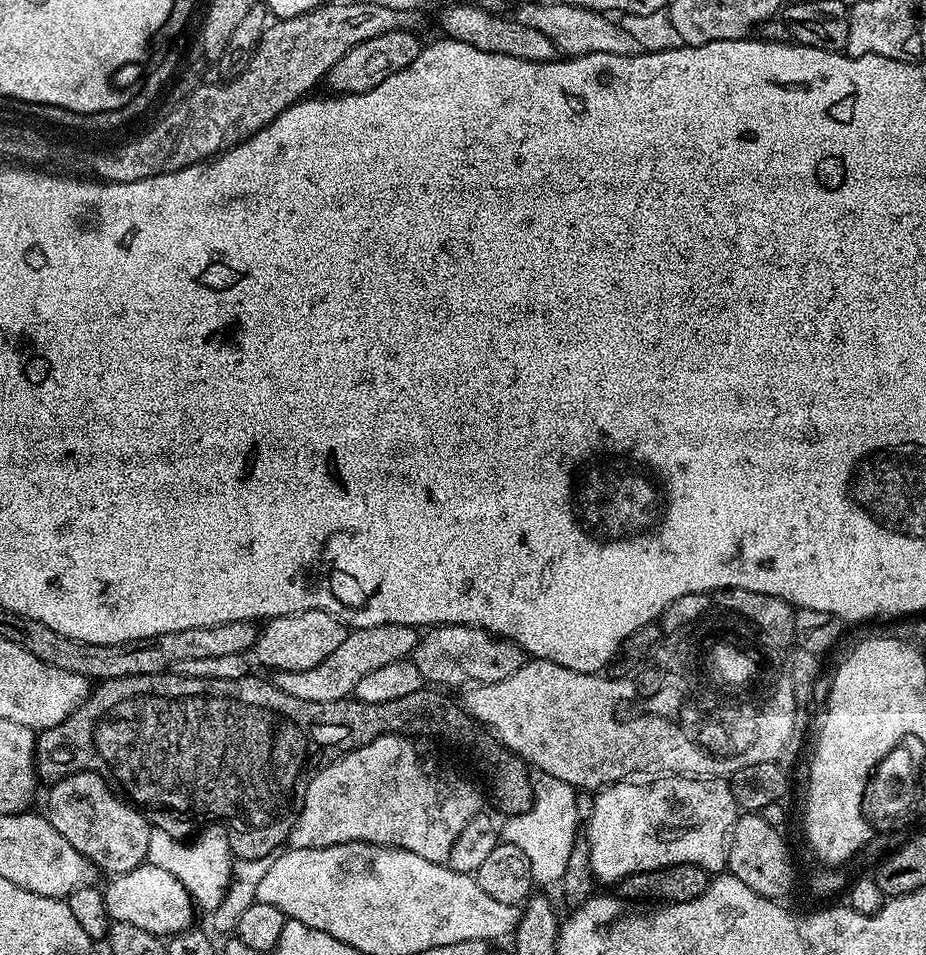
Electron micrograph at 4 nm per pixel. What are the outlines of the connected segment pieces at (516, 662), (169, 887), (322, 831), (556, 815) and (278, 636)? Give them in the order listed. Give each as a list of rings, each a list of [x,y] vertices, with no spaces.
[[[441,624],[427,629],[410,658],[429,685],[445,689],[502,682],[526,663],[524,649],[513,640],[497,638],[482,628],[467,628],[465,624]]]
[[[147,862],[125,876],[112,876],[103,889],[109,921],[138,926],[161,938],[171,938],[193,927],[194,905],[191,896],[172,874]]]
[[[403,734],[380,736],[321,768],[306,790],[304,805],[292,827],[291,847],[325,848],[350,842],[384,844],[387,848],[401,848],[435,864],[444,864],[454,842],[464,833],[466,822],[481,815],[480,792],[470,781],[452,772],[427,768],[412,744],[415,743]]]
[[[537,771],[532,778],[532,805],[517,816],[509,816],[502,824],[503,843],[518,846],[530,861],[530,874],[537,885],[560,882],[566,874],[567,862],[574,850],[578,821],[578,792],[566,782]]]
[[[321,608],[299,612],[293,616],[275,616],[267,621],[256,637],[254,660],[266,667],[272,668],[273,673],[293,672],[294,670],[310,670],[310,666],[318,666],[318,662],[326,662],[338,646],[349,634],[348,625],[339,616],[330,614]]]

